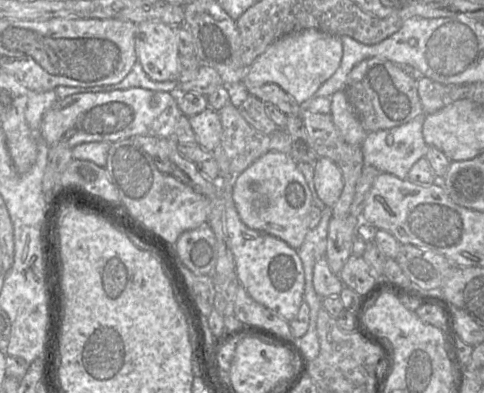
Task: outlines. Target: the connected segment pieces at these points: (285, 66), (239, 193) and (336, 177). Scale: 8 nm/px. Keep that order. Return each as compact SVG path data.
M319 30L294 32L273 42L255 59L248 68L243 84L247 91L264 84L276 84L298 104L304 104L336 72L342 55L343 46L339 36Z
M271 151L255 160L237 177L233 202L242 222L285 241L298 249L309 232L309 215L313 206L310 187L290 154Z
M321 157L313 165L313 184L319 199L331 207L342 194L344 179L333 161Z

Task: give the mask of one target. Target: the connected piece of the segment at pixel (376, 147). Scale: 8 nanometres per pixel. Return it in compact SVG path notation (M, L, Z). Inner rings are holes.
M420 115L410 122L398 127L367 132L360 144L364 166L371 166L380 173L388 173L399 178L407 179L411 167L421 158L424 158L430 148L422 134L423 122L426 115Z

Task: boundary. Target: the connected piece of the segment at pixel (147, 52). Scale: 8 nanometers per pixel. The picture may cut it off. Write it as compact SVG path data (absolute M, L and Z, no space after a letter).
M144 21L136 25L135 51L137 60L141 64L144 72L154 81L174 81L179 76L179 50L178 50L178 31L181 26L170 26L159 21Z

